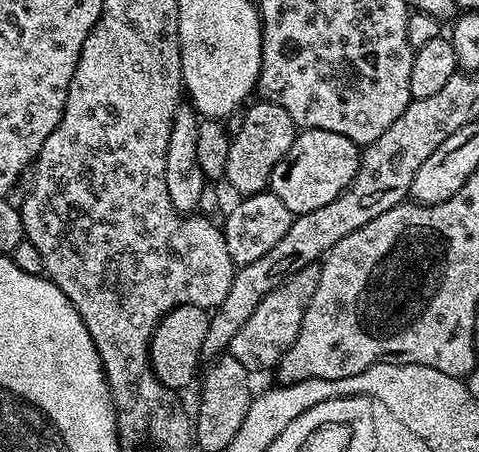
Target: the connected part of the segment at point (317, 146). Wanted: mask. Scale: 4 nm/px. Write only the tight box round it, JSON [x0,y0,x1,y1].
[269,129,361,216]

